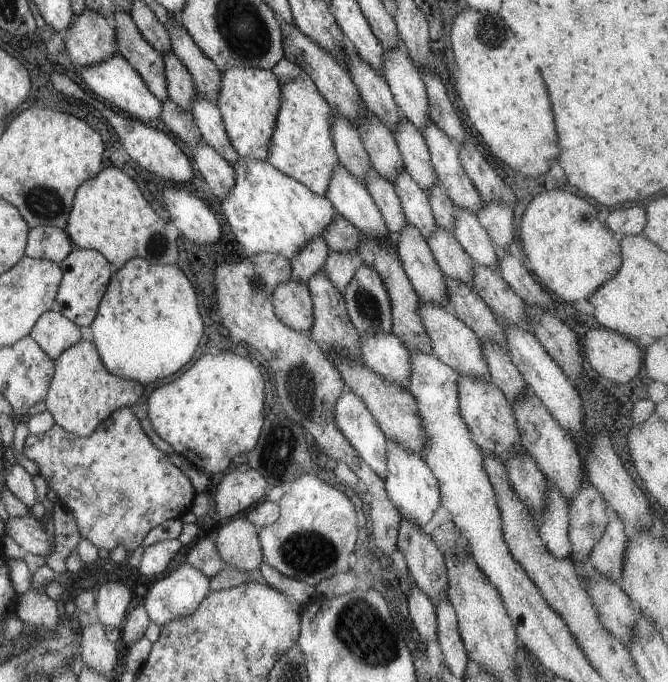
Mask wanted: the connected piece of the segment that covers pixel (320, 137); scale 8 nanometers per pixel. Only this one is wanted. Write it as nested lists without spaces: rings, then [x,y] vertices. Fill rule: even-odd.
[[[282,57],[272,68],[280,82],[282,106],[276,118],[276,128],[270,140],[268,161],[278,172],[294,178],[318,196],[325,196],[338,166],[339,158],[332,140],[332,107],[322,98],[310,75],[303,67]]]

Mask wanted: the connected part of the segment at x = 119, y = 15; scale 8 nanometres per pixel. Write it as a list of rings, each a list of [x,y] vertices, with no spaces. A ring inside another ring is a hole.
[[[117,10],[114,19],[113,25],[115,27],[117,52],[134,67],[134,70],[138,72],[140,78],[146,83],[146,88],[148,88],[156,98],[159,98],[162,103],[166,102],[169,97],[165,80],[163,56],[144,39],[143,34],[140,33],[139,28],[136,27],[130,14]]]

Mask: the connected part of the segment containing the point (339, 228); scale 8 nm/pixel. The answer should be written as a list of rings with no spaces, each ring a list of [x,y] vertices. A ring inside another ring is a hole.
[[[336,213],[334,222],[326,228],[322,234],[328,245],[329,252],[342,252],[342,254],[353,254],[356,257],[356,248],[360,244],[360,233],[350,222]]]

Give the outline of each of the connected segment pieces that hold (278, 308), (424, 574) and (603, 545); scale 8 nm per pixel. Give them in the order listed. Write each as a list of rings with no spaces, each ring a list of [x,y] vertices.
[[[294,279],[282,282],[272,294],[276,318],[298,332],[310,332],[314,326],[313,300],[309,286]]]
[[[402,519],[398,531],[397,545],[404,554],[409,574],[415,585],[430,598],[434,606],[446,597],[448,576],[445,556],[423,528],[414,526],[410,520]]]
[[[610,511],[609,518],[602,540],[591,550],[588,559],[602,576],[618,581],[624,568],[628,536],[624,533],[622,519],[616,513]]]

